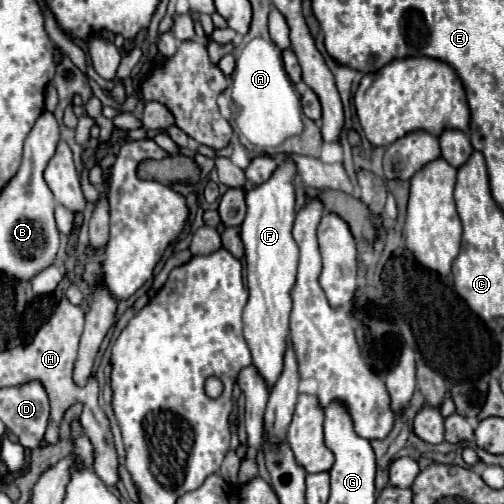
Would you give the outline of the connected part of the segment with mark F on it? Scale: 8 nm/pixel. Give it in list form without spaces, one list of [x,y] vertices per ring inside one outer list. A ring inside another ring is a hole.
[[[216,157],[216,169],[220,175],[220,183],[246,189],[244,193],[248,213],[244,223],[240,225],[240,237],[246,249],[246,285],[250,293],[244,307],[244,337],[252,353],[252,363],[256,365],[256,369],[260,369],[260,375],[272,387],[276,383],[276,377],[280,377],[284,365],[288,317],[292,311],[290,291],[296,281],[298,267],[298,245],[292,237],[292,223],[296,215],[296,163],[292,159],[284,159],[272,173],[272,177],[258,187],[244,185],[244,171],[226,157]]]

